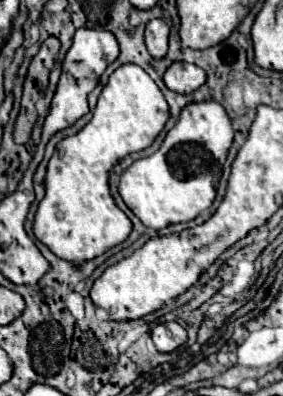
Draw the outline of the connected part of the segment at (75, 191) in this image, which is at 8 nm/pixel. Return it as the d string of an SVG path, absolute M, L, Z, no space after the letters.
M124 64L110 76L108 84L104 86L96 110L92 114L92 120L76 134L64 138L50 162L46 172L46 196L38 206L36 218L34 218L34 234L36 238L46 244L58 258L64 258L68 262L86 262L100 254L104 254L108 248L124 242L128 234L132 232L130 218L116 206L110 188L108 188L108 174L112 166L116 166L124 156L132 152L140 152L148 148L156 136L162 132L170 118L170 108L156 86L156 82L136 64Z

